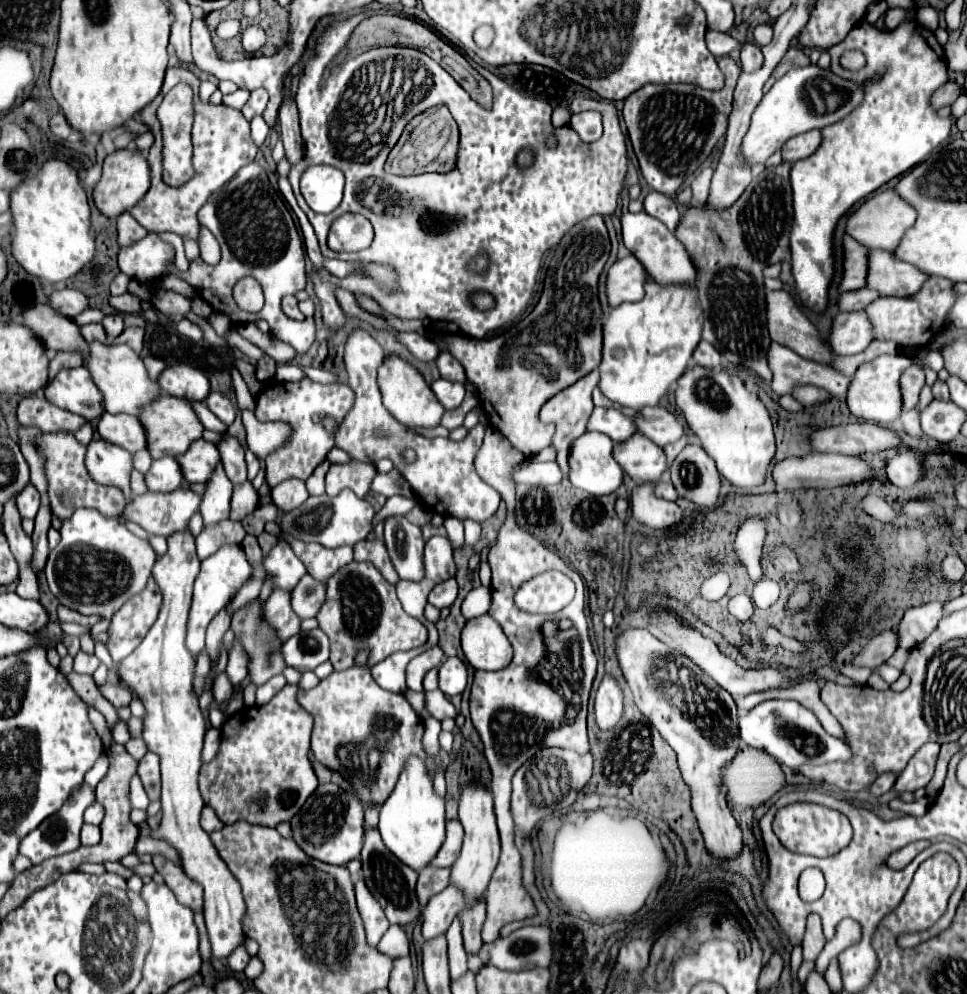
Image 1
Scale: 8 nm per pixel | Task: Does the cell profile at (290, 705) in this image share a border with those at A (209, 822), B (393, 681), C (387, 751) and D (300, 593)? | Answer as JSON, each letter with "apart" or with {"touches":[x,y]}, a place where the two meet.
{"A":{"touches":[215,813]},"B":"apart","C":{"touches":[307,713]},"D":"apart"}

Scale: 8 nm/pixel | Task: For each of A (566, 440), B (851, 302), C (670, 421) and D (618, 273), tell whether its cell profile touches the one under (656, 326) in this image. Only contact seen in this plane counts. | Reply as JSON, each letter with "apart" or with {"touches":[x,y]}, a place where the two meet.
{"A":{"touches":[599,377]},"B":"apart","C":{"touches":[650,406]},"D":{"touches":[633,301]}}

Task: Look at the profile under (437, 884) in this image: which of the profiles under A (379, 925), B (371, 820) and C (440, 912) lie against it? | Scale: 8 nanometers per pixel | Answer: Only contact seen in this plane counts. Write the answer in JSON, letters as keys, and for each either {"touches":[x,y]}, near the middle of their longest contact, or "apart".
{"A":"apart","B":"apart","C":{"touches":[434,895]}}

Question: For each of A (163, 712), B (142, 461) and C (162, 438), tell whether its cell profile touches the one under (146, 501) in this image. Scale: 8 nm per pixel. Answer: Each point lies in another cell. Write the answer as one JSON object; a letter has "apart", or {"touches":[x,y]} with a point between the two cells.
{"A":{"touches":[177,532]},"B":"apart","C":"apart"}

